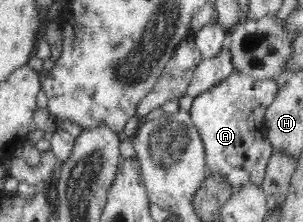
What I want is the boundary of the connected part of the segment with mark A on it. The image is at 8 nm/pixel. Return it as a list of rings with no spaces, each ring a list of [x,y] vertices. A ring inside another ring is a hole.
[[[234,70],[227,78],[193,98],[189,112],[206,150],[208,172],[228,180],[235,192],[249,182],[257,186],[263,182],[274,148],[267,140],[262,121],[267,106],[275,100],[276,91],[274,79],[254,79]]]

